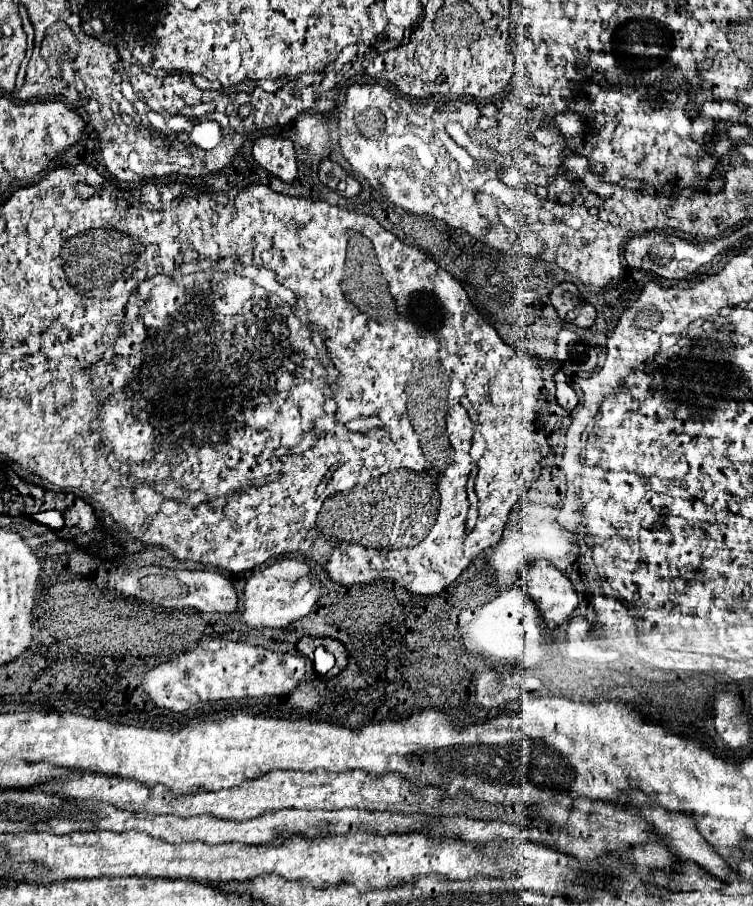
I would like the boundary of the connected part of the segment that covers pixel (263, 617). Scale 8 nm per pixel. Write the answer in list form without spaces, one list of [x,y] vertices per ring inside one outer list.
[[[280,559],[266,569],[252,571],[246,579],[246,587],[242,593],[242,613],[240,623],[254,627],[286,627],[292,621],[300,619],[300,615],[308,615],[314,603],[320,597],[320,585],[310,575],[310,567],[304,559]]]

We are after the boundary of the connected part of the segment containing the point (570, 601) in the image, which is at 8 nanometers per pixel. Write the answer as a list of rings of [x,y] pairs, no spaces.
[[[544,559],[532,563],[528,569],[528,593],[550,629],[568,621],[578,605],[570,579]]]

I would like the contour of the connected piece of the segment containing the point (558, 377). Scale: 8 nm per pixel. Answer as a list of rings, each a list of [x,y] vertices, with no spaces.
[[[558,371],[554,375],[554,381],[556,381],[556,399],[558,403],[564,407],[564,409],[574,409],[578,405],[578,395],[576,391],[568,385],[566,381],[566,375],[562,371]]]

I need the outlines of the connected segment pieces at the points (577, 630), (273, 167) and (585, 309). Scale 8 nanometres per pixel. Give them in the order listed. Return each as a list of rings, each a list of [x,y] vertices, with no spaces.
[[[574,617],[568,621],[568,637],[586,637],[590,633],[590,623],[584,619],[584,617]]]
[[[274,135],[258,137],[252,145],[252,157],[282,181],[294,181],[298,173],[294,147],[290,139]]]
[[[582,305],[582,307],[576,309],[576,317],[574,317],[572,323],[578,325],[578,327],[590,327],[594,323],[594,319],[596,319],[594,307],[592,305]]]

